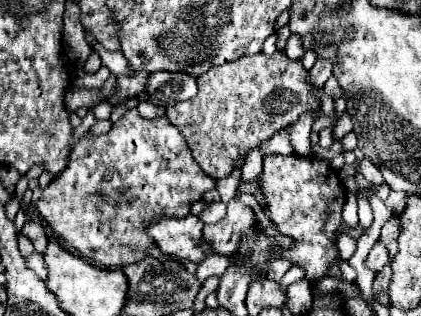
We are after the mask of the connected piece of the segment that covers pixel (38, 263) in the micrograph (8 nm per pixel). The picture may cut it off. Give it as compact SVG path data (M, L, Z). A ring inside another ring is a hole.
M34 251L28 259L26 259L26 263L28 263L28 267L42 279L42 281L46 281L48 279L48 269L46 269L46 263L44 263L44 257L42 257L42 253L38 253L38 251Z

